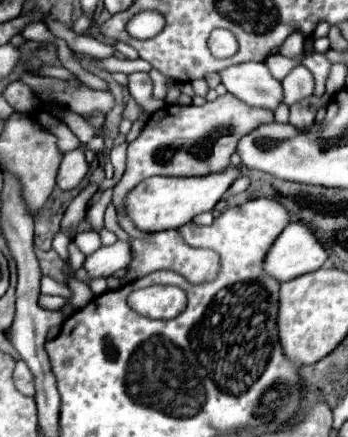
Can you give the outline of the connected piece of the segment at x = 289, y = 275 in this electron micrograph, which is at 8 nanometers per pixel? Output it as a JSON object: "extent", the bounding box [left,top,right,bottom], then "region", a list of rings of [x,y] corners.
{"extent":[264,223,328,283],"region":[[[290,223],[274,241],[264,261],[264,271],[280,283],[316,271],[328,259],[328,251],[302,223]]]}

